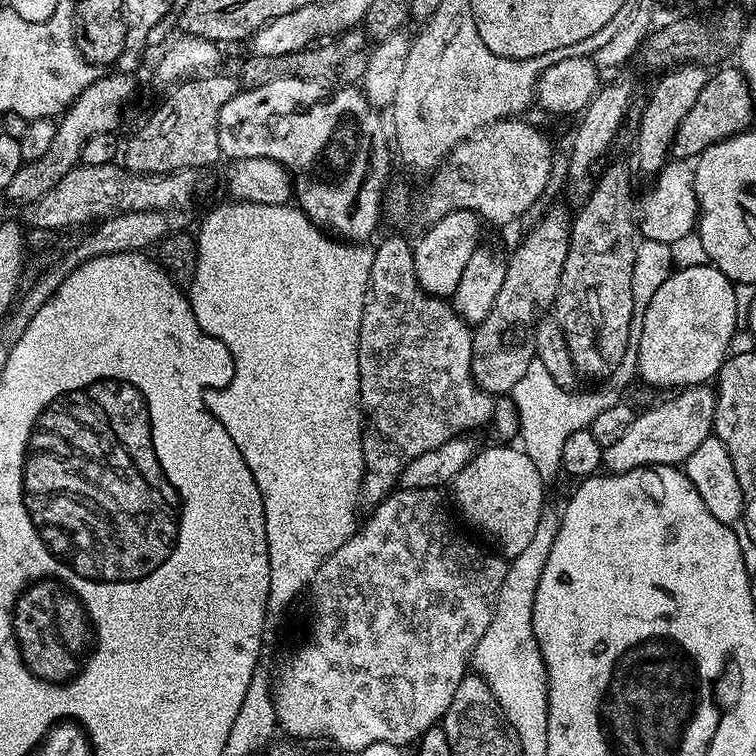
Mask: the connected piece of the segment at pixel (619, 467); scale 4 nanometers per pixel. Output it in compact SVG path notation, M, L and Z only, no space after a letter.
M693 384L691 388L686 388L675 393L673 400L666 400L654 408L641 411L630 426L630 430L619 442L614 442L614 446L604 449L603 467L609 473L617 474L629 472L635 468L650 468L654 464L675 464L683 465L684 461L706 442L706 438L713 435L712 419L716 413L716 393L708 384Z

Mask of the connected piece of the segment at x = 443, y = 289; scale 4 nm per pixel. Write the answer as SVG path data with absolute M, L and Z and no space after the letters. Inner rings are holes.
M468 209L448 212L413 245L415 276L424 292L441 298L451 297L456 292L458 281L462 278L472 253L479 247L480 224L482 225L479 215Z

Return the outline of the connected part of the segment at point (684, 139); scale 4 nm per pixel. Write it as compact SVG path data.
M717 67L709 75L706 86L702 86L694 106L690 106L690 114L682 118L676 136L672 139L671 159L692 160L712 144L725 140L727 136L749 131L753 127L752 96L754 96L754 90L749 86L747 78L739 67Z

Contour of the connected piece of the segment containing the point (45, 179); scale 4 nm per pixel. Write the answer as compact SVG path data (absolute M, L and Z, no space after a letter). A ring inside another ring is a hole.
M113 74L114 76L101 75L89 88L82 90L82 94L73 104L69 104L66 111L59 117L54 142L50 142L46 154L37 160L24 162L14 178L10 179L10 184L4 188L3 195L9 196L17 206L33 204L42 194L54 190L70 170L80 164L82 146L94 134L111 132L119 129L120 111L124 108L124 103L132 96L135 90L135 79L131 75Z

